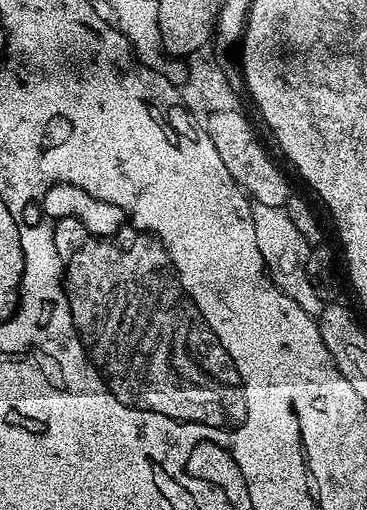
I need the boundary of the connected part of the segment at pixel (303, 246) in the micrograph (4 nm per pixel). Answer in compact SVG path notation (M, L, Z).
M254 203L252 221L255 225L256 245L259 246L260 256L264 259L266 272L272 278L273 284L306 310L309 316L320 317L325 304L315 294L305 270L311 246L291 222L289 214L282 208Z

